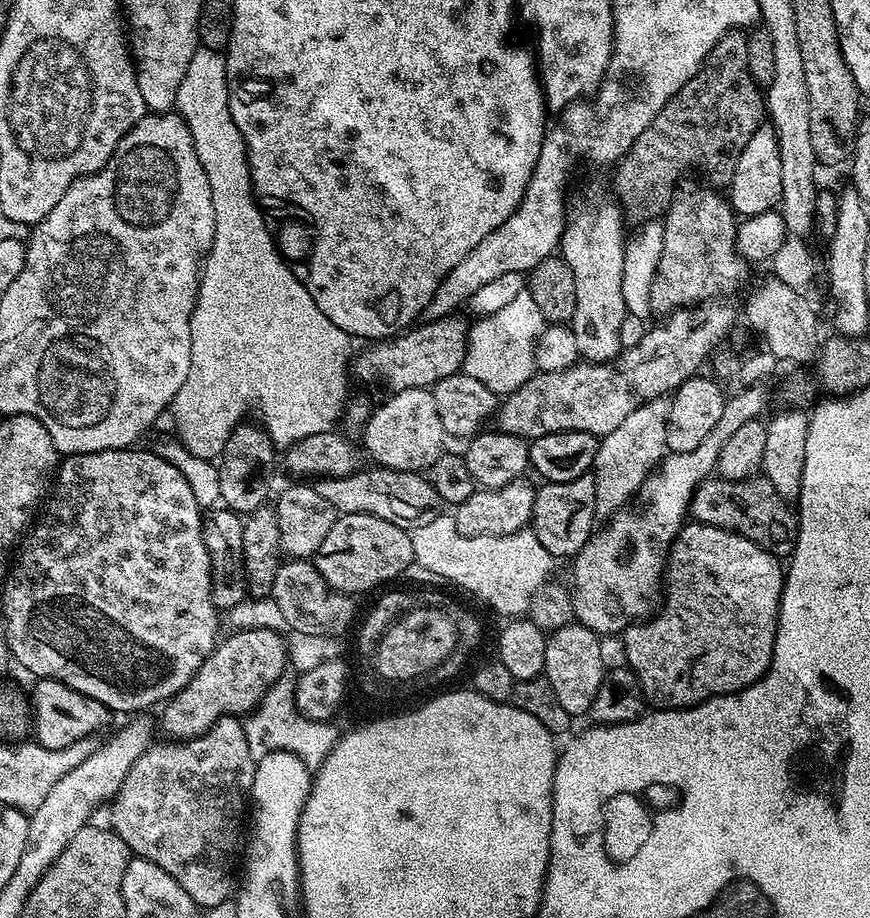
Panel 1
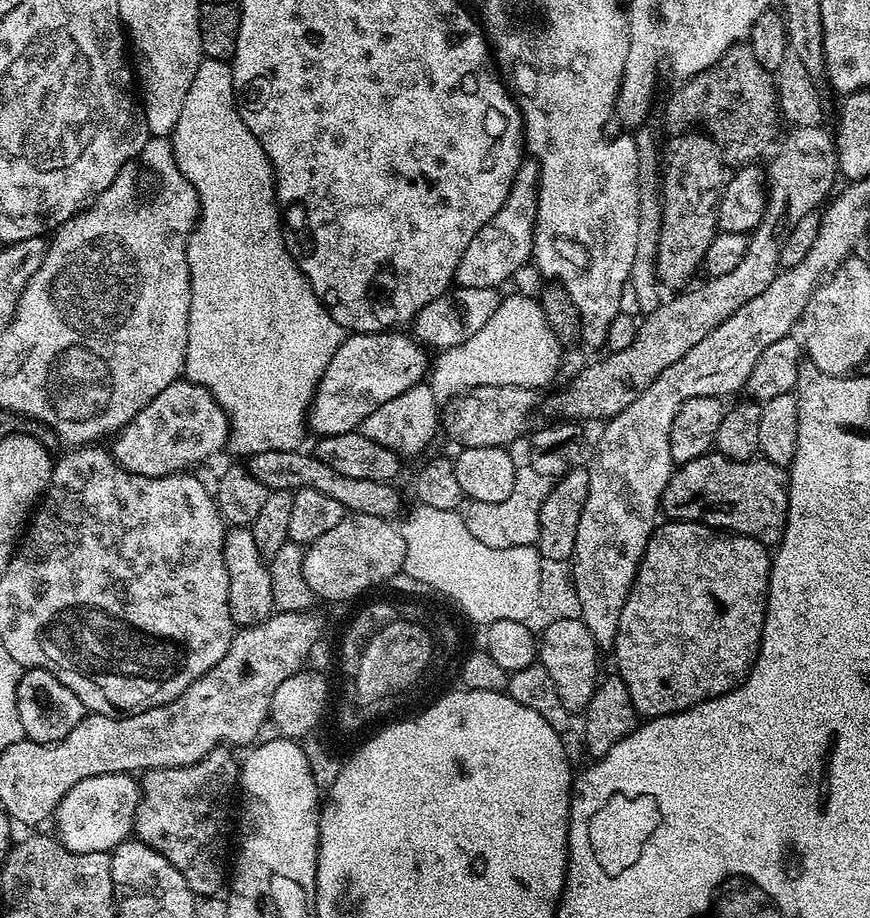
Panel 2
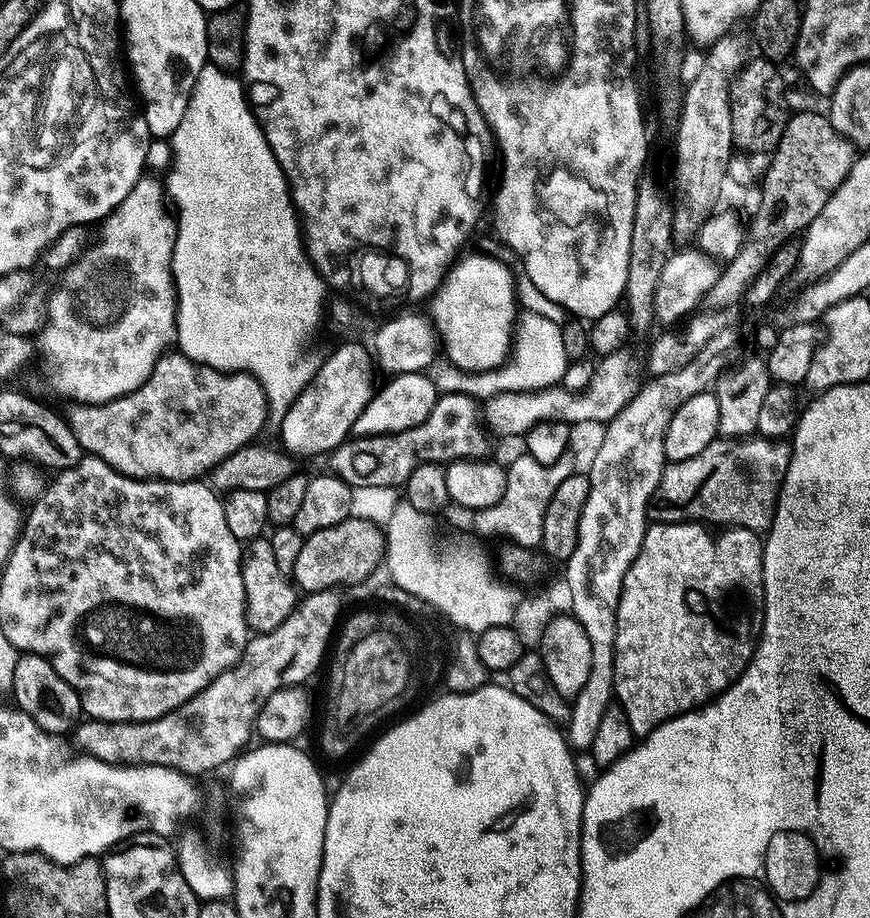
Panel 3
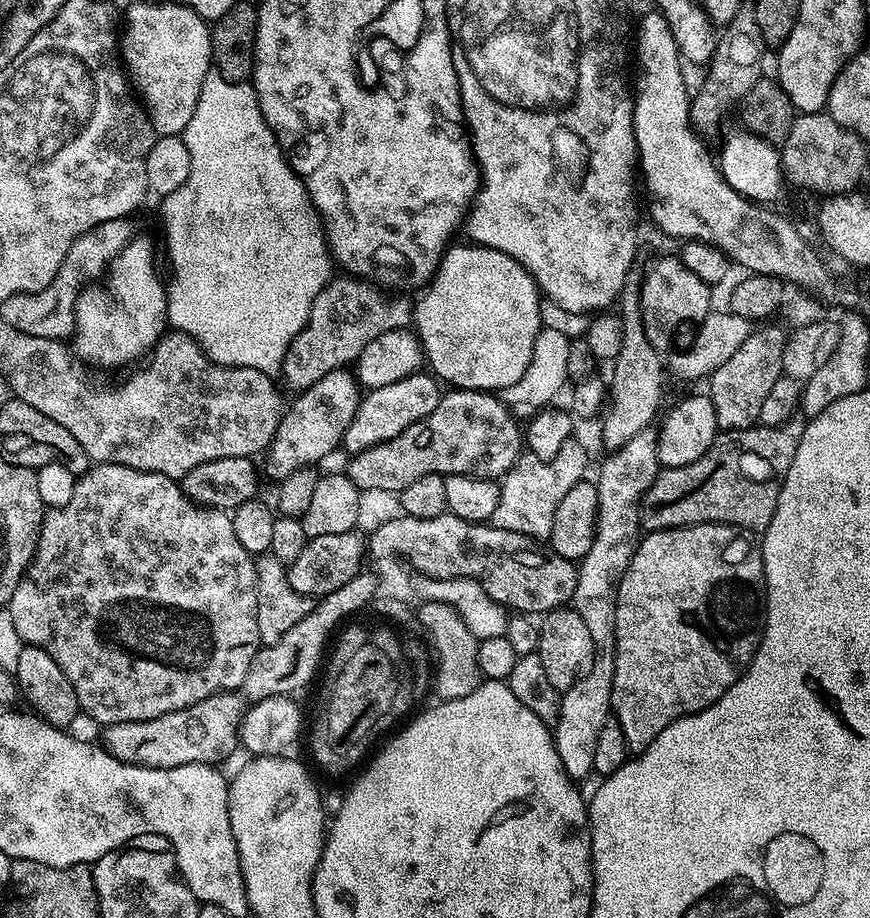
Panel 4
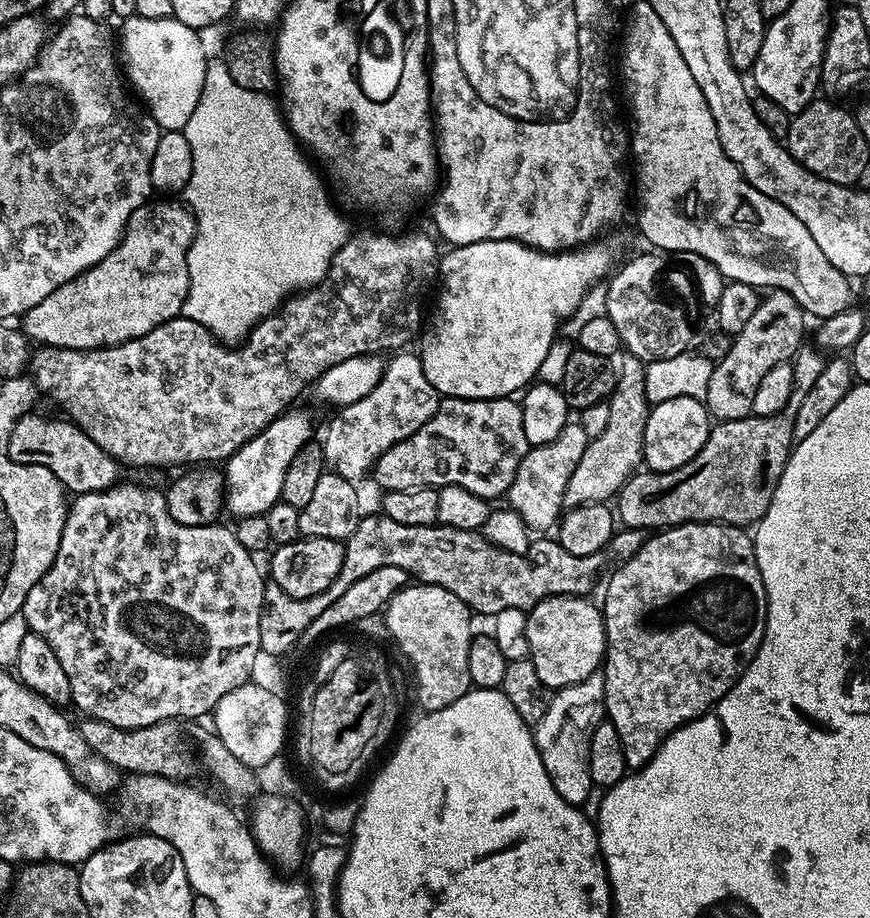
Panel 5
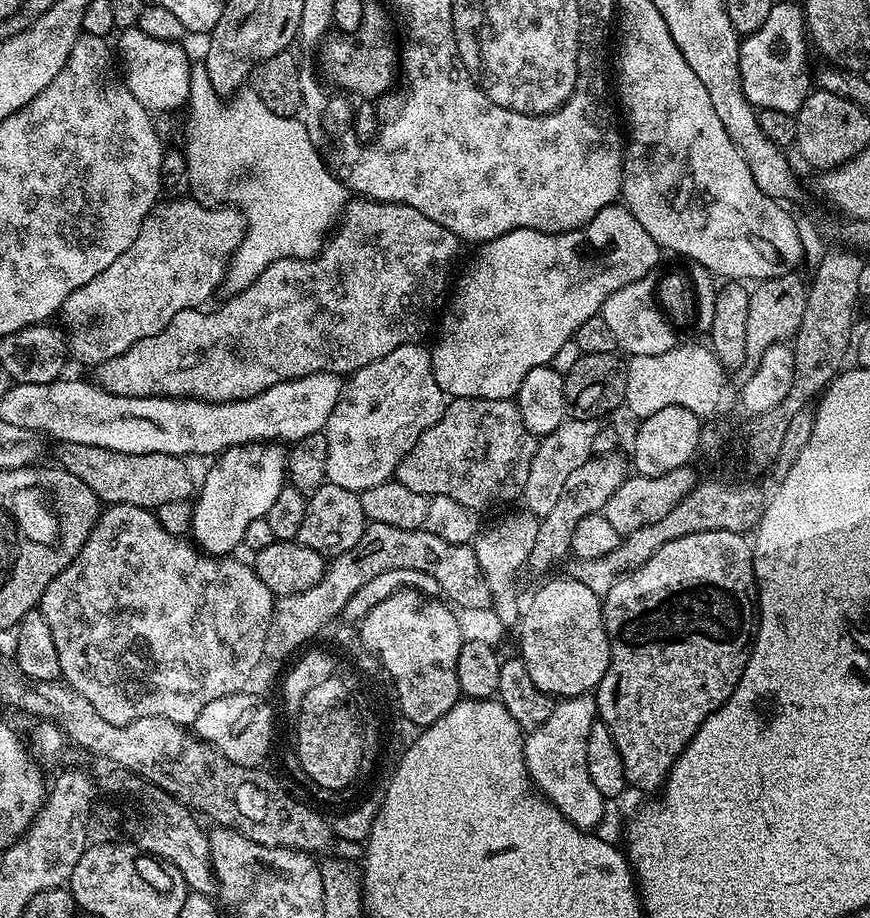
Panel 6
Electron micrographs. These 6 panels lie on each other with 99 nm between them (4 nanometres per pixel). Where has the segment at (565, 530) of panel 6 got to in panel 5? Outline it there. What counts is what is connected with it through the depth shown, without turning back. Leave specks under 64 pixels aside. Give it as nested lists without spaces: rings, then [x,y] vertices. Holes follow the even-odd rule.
[[[625,355],[623,359],[620,369],[615,369],[612,390],[606,400],[610,406],[606,430],[589,439],[578,466],[574,466],[570,482],[566,482],[565,509],[611,501],[623,488],[629,476],[641,467],[644,454],[644,427],[650,407],[644,381],[646,364],[637,356]]]

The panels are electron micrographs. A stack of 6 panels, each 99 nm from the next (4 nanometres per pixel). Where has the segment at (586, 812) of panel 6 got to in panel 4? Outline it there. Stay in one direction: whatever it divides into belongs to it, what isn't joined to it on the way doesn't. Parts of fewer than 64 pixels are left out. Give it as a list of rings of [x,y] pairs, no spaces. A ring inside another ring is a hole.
[[[651,427],[634,434],[634,438],[626,442],[626,446],[609,451],[607,455],[600,473],[594,476],[598,490],[598,518],[594,542],[590,542],[590,550],[586,550],[586,554],[578,561],[578,582],[574,586],[570,601],[570,607],[576,611],[578,618],[582,618],[586,630],[590,630],[590,638],[594,638],[594,666],[590,666],[590,674],[586,674],[586,678],[574,682],[574,686],[570,686],[561,695],[560,713],[554,721],[558,758],[566,775],[576,782],[580,782],[583,776],[593,775],[594,746],[598,746],[598,730],[602,730],[602,722],[610,719],[616,657],[616,587],[620,584],[642,532],[640,500],[661,469],[656,449],[656,432]]]

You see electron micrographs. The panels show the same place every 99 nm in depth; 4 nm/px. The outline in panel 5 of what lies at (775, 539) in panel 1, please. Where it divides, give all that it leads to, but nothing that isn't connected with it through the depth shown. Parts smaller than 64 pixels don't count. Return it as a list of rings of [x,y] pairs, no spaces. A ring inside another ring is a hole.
[[[786,402],[777,416],[750,415],[741,420],[719,421],[709,431],[706,446],[698,450],[696,457],[678,470],[654,472],[640,470],[629,476],[614,500],[614,512],[625,529],[663,530],[677,524],[693,522],[719,522],[733,526],[754,526],[766,514],[774,498],[774,490],[782,478],[782,470],[794,447],[792,427],[798,414],[796,404]]]

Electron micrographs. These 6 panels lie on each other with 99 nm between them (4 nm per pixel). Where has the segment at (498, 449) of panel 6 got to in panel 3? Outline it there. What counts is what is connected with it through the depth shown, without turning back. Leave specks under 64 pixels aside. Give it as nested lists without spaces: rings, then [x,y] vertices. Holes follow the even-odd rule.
[[[445,392],[437,395],[434,410],[418,426],[401,432],[391,432],[385,436],[356,436],[342,441],[332,452],[327,453],[326,461],[330,467],[331,475],[342,478],[352,488],[360,486],[388,486],[399,489],[418,466],[423,464],[443,464],[445,466],[453,460],[467,460],[469,458],[484,458],[489,455],[489,437],[479,428],[482,428],[478,417],[478,404],[473,397],[461,392]]]

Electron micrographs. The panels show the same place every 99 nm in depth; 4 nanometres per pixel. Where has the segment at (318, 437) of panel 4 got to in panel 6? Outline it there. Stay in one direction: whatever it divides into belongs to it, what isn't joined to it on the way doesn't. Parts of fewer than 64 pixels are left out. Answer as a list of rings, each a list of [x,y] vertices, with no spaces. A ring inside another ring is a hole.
[[[276,442],[263,444],[246,444],[239,448],[230,448],[215,461],[216,464],[208,472],[204,485],[199,485],[198,495],[194,500],[190,536],[207,555],[217,558],[227,557],[237,547],[241,547],[246,526],[255,520],[263,520],[274,506],[274,500],[286,486],[286,452]]]

